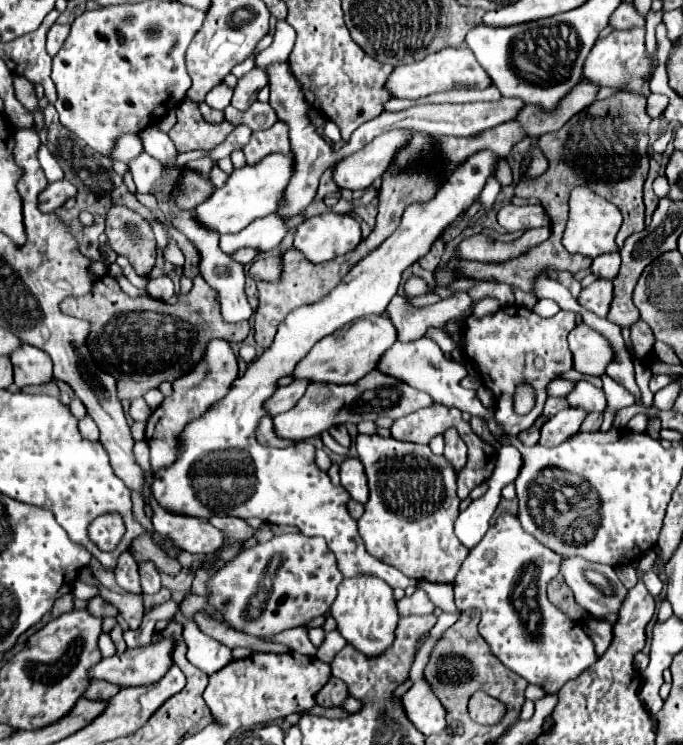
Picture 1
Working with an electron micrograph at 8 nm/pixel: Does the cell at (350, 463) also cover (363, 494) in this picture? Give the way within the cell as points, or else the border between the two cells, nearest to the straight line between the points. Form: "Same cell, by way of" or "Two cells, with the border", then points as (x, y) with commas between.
Same cell, by way of (356, 479)

